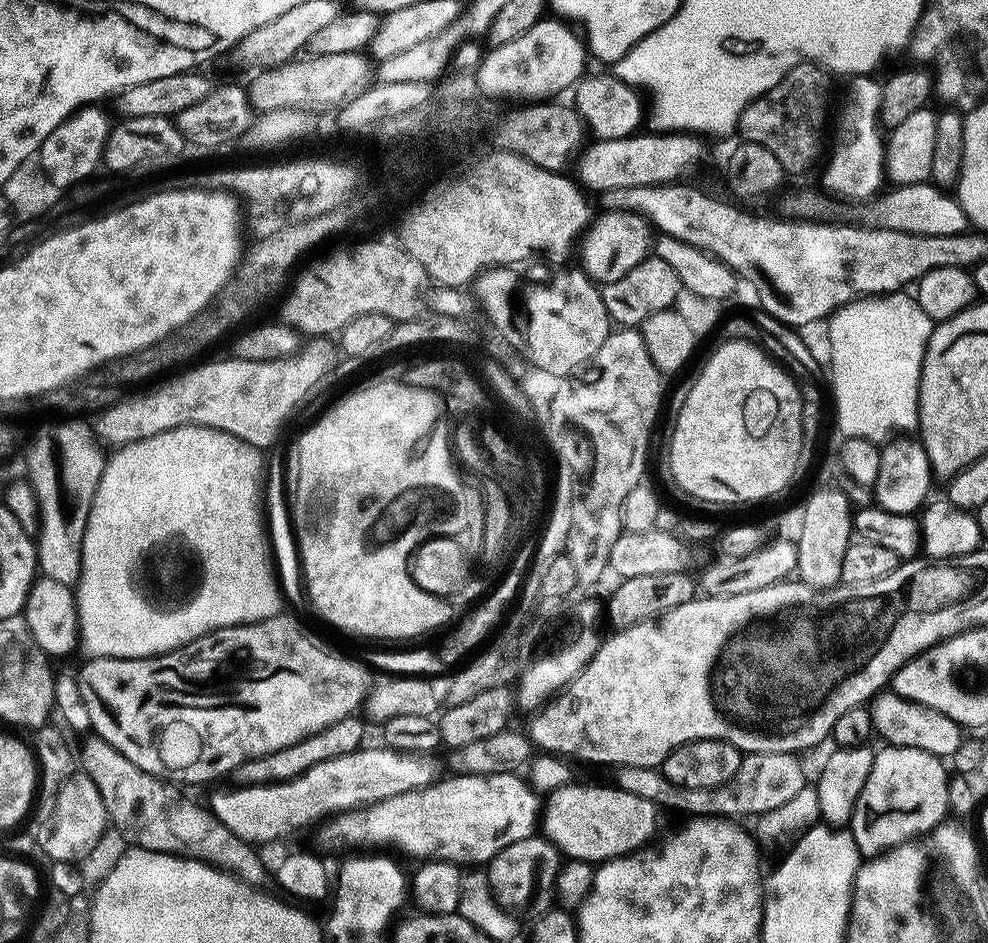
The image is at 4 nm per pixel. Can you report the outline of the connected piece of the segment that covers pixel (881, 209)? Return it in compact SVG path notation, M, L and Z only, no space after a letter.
M932 182L902 184L891 190L893 192L885 191L867 205L869 225L915 236L949 236L969 231L970 221L962 210L959 199L948 197L950 195L936 184Z

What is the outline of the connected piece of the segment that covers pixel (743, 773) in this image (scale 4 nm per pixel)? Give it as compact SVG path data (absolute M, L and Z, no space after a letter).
M749 752L738 766L738 774L730 778L720 788L683 788L664 777L663 771L656 768L629 768L620 766L615 769L615 787L626 794L646 798L661 809L673 808L676 812L689 812L689 817L719 816L721 818L740 818L752 816L759 818L770 810L790 802L798 790L806 786L803 776L801 757L794 752Z

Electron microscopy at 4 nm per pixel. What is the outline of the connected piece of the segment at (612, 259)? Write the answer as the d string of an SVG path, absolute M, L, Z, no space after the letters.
M619 210L601 211L601 216L591 221L583 229L582 235L578 240L578 248L580 244L580 264L585 276L597 285L603 286L610 282L618 282L618 278L622 278L626 274L630 274L630 270L634 270L634 266L638 266L638 262L645 259L650 254L650 249L654 243L654 232L644 217L634 214L633 212L621 212Z

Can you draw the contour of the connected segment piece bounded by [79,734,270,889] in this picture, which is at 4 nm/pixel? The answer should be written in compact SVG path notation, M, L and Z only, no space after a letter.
M92 734L84 739L86 740L80 752L81 766L79 767L95 783L111 827L116 827L118 831L124 832L125 838L132 840L128 842L142 848L149 848L152 852L179 854L185 858L198 860L221 872L227 872L237 880L243 880L245 884L251 884L253 888L263 889L265 887L264 883L270 880L270 872L269 869L268 872L264 869L264 860L256 853L259 851L248 841L235 836L207 807L199 808L194 801L187 800L184 796L180 796L176 800L177 789L171 783L134 766L128 758L114 750L100 736Z

